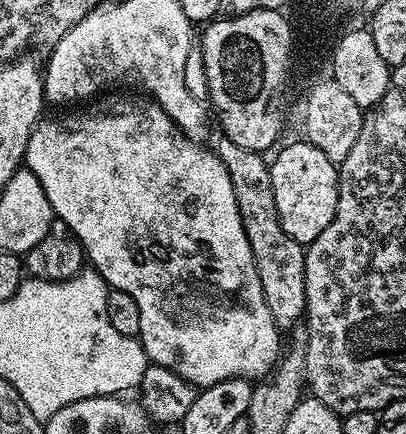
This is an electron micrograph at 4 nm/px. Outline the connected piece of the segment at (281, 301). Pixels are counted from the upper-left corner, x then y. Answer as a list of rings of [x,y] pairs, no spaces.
[[[225,136],[219,137],[216,153],[224,168],[228,168],[228,180],[232,180],[232,192],[236,192],[236,208],[240,208],[244,236],[248,236],[248,244],[252,248],[268,312],[272,312],[272,320],[277,324],[279,331],[289,332],[303,321],[306,311],[306,252],[303,243],[292,240],[292,236],[288,236],[288,232],[280,228],[267,159],[262,159],[265,157],[261,153],[240,148],[240,144],[232,144],[232,140]]]

